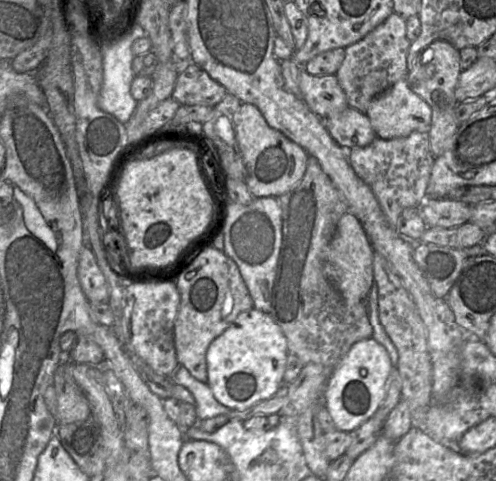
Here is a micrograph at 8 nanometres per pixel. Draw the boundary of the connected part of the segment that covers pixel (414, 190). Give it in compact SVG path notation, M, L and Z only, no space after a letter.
M413 131L405 137L383 139L376 137L362 147L351 147L347 158L356 174L371 188L388 221L395 228L405 208L420 207L426 192L435 160L427 132Z

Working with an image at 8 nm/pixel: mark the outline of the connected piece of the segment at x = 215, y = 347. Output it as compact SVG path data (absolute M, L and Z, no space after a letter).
M252 308L237 318L209 345L207 384L214 397L230 409L243 409L272 397L283 383L287 340L270 313Z

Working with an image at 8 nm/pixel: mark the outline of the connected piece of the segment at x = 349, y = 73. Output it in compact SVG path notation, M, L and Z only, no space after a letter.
M392 12L382 23L363 38L344 48L344 59L335 73L349 107L365 113L370 101L407 76L407 53L410 42L406 38L406 21Z

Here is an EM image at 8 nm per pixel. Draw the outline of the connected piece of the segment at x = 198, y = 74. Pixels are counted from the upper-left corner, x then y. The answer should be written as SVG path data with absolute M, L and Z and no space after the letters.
M194 63L178 74L172 93L180 105L214 107L226 95L227 90Z

